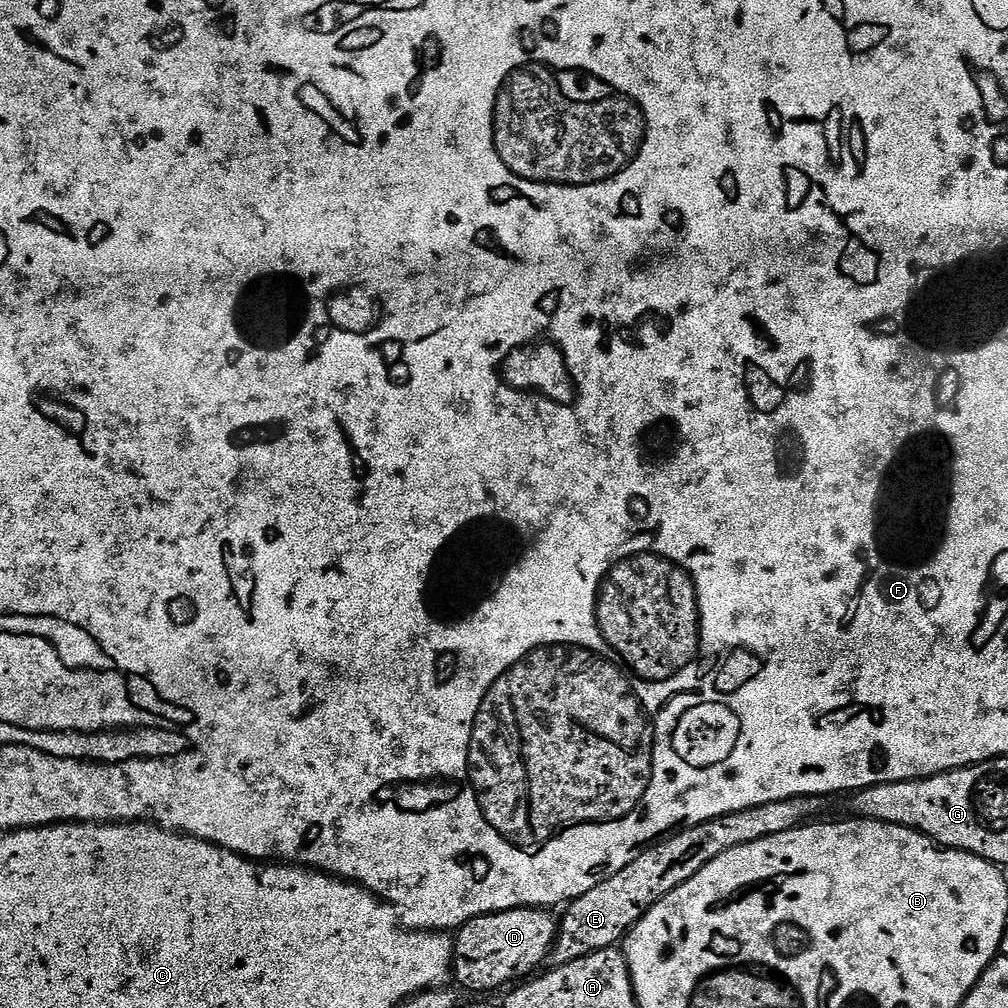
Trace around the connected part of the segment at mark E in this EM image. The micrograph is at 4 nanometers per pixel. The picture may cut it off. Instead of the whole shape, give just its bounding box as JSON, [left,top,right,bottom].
[551,796,825,966]

